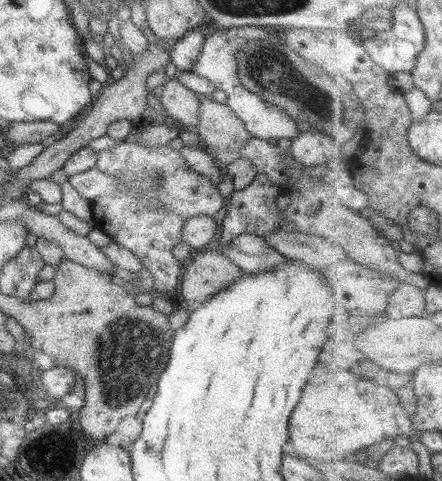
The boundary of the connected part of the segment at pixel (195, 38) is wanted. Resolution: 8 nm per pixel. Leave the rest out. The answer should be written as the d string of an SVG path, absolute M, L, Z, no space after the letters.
M197 27L185 31L181 38L171 43L172 65L175 65L178 71L191 72L193 65L197 63L197 59L201 55L205 39L206 37Z

